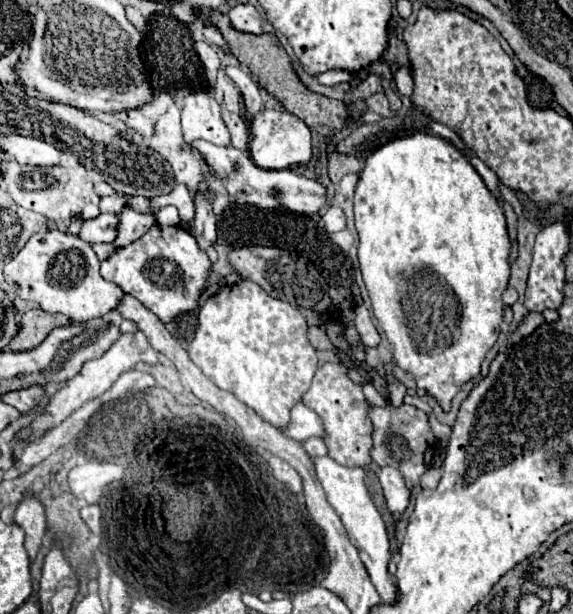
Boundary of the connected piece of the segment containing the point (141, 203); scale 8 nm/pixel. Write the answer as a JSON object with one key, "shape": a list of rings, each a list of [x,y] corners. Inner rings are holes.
{"shape":[[[126,195],[128,199],[128,207],[132,207],[134,211],[138,213],[146,213],[146,215],[154,215],[154,209],[152,209],[152,201],[148,197],[142,197],[142,195]]]}

